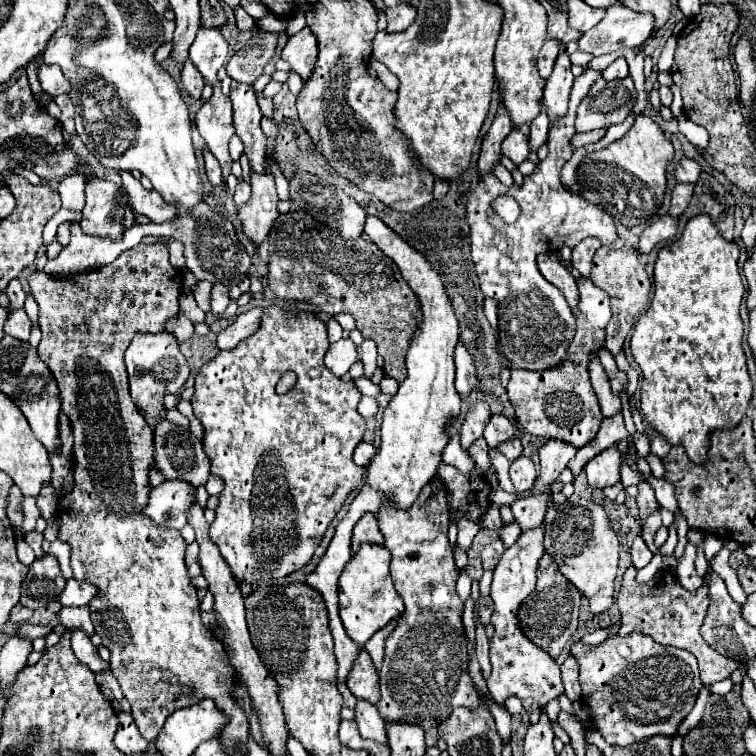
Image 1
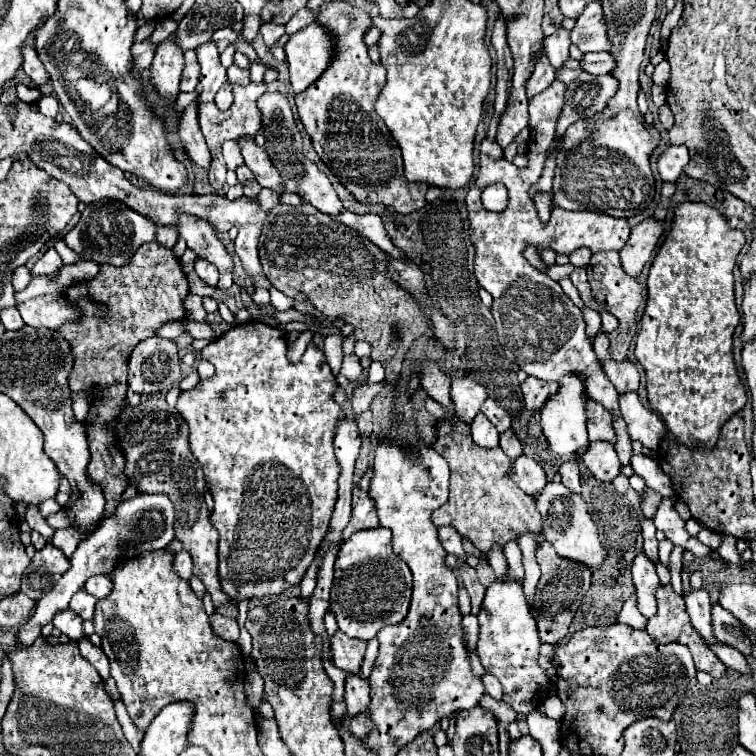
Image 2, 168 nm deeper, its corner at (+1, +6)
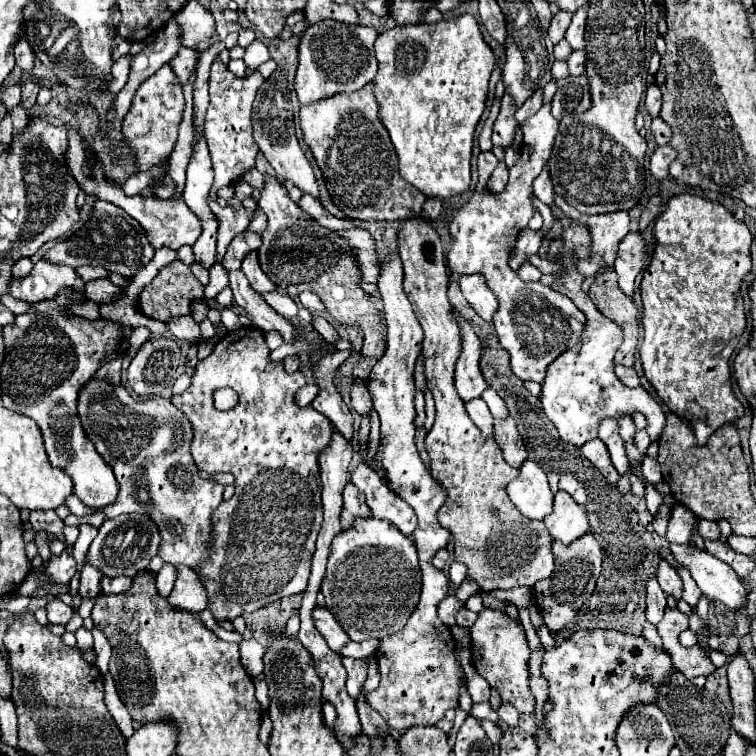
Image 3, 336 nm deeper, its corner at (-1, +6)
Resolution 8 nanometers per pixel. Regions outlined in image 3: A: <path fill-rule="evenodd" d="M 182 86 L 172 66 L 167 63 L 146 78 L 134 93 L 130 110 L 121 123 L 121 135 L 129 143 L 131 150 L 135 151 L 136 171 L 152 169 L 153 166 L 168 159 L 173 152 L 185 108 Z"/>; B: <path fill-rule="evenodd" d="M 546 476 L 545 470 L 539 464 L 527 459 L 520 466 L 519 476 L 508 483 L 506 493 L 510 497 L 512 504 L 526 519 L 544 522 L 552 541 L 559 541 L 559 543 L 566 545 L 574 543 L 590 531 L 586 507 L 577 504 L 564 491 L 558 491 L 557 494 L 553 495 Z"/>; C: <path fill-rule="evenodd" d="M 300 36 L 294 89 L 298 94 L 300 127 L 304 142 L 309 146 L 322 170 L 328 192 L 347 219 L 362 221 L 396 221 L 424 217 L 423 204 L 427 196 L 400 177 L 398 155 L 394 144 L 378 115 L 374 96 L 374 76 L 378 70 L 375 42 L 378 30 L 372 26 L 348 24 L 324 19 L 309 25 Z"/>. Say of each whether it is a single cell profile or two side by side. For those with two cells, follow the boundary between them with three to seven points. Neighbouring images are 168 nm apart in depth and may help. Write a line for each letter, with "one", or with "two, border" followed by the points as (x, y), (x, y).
A: one
B: two, border (553, 495), (552, 510), (543, 520)
C: two, border (372, 81), (368, 81), (354, 91), (334, 93), (301, 105)

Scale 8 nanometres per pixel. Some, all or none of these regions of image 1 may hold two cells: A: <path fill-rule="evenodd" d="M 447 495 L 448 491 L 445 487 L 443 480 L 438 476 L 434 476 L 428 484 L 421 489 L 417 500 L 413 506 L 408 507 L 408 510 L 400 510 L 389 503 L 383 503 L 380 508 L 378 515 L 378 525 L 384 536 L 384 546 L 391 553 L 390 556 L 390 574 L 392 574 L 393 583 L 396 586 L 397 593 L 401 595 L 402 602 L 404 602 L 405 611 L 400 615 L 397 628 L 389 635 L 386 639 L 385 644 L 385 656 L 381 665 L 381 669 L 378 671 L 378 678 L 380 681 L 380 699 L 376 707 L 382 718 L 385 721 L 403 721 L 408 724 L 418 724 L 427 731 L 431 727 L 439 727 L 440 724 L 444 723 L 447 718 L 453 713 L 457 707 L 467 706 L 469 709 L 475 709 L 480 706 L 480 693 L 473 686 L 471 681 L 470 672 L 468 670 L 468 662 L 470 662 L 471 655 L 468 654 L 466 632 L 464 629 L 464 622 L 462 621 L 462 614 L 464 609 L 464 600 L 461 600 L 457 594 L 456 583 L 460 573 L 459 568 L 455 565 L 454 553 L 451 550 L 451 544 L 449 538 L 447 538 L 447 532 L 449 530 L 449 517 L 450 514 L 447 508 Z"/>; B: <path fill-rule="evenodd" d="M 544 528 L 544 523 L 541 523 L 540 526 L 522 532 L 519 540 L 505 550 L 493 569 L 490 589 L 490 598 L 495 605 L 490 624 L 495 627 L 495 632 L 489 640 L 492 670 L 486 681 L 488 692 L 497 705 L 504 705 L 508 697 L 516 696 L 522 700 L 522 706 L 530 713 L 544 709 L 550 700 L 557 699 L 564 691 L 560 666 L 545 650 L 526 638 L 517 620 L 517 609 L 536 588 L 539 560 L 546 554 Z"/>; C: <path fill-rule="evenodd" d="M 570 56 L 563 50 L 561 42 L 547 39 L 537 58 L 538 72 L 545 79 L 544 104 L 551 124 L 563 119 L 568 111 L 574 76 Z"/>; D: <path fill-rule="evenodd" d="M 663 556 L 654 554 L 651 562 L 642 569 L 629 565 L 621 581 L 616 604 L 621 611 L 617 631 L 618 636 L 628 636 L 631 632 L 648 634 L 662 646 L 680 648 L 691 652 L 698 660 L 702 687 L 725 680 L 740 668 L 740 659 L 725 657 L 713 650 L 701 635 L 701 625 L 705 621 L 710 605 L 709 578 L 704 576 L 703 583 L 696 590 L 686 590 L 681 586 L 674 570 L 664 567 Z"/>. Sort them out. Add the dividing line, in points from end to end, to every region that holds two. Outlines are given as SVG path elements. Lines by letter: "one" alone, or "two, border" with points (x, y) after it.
A: one
B: one
C: two, border (563, 50), (556, 56), (551, 72), (545, 79)
D: two, border (664, 567), (644, 583), (640, 583), (634, 577), (638, 569)

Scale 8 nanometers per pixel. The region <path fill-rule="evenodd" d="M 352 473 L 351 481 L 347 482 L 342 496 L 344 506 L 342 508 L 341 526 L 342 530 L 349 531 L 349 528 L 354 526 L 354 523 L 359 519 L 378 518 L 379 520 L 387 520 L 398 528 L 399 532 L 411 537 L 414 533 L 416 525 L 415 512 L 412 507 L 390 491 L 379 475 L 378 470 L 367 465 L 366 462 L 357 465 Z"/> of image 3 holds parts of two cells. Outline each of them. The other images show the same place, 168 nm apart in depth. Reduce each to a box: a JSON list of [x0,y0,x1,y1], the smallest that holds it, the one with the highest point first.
[[351,462,416,537],[341,481,372,531]]

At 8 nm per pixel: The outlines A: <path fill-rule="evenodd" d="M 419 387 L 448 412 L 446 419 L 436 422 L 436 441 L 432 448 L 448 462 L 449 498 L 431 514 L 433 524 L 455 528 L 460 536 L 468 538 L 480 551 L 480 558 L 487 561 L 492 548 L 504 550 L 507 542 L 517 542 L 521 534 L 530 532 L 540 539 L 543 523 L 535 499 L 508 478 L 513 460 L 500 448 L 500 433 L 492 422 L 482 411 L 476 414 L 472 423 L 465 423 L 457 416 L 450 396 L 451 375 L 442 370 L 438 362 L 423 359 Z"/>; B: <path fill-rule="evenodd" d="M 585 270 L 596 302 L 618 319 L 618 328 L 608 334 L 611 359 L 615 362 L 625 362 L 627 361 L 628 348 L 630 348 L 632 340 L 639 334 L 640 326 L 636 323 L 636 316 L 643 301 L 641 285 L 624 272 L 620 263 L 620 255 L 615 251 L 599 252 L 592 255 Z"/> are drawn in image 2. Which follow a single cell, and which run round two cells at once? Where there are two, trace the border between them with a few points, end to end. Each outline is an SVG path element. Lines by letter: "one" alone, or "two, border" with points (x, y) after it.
A: two, border (471, 423), (470, 434), (477, 443), (483, 447), (498, 445)
B: one

